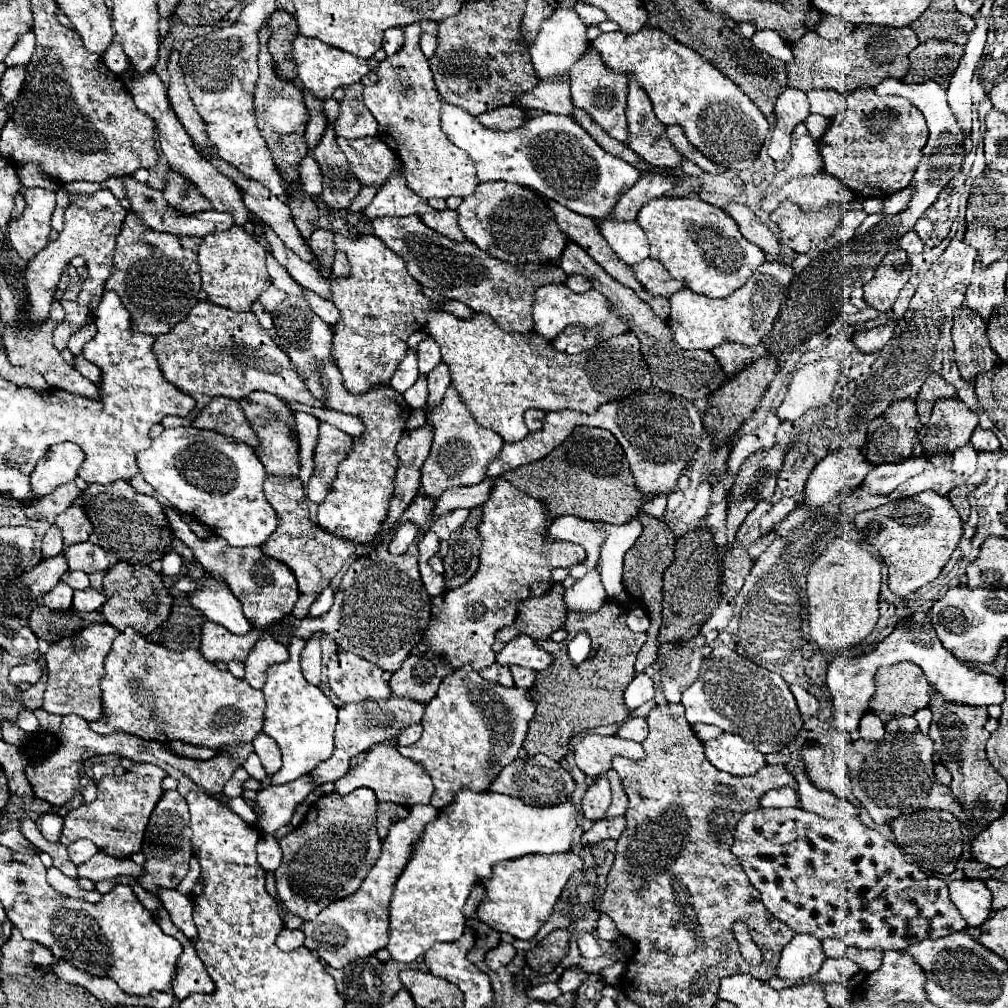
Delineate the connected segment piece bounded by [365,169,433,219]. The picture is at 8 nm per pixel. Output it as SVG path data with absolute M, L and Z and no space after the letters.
M403 169L395 171L377 191L371 205L365 209L365 215L375 217L405 217L405 215L425 215L433 213L425 199L411 193L403 177Z

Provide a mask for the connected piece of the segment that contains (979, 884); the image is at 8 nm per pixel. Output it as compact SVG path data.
M977 879L951 881L949 893L951 893L951 901L961 911L969 927L981 927L993 913L991 891L983 881L977 881Z

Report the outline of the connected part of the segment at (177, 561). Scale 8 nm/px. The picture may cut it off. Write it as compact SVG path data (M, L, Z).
M171 551L171 553L167 553L167 555L161 559L161 573L163 573L165 577L173 577L173 575L177 575L177 573L181 571L181 565L183 565L181 555L175 553L175 551Z

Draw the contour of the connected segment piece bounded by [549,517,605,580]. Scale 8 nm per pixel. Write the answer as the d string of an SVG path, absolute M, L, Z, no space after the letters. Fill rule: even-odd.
M557 517L549 527L549 535L557 541L577 543L587 551L585 561L570 568L569 575L575 580L597 567L601 543L605 541L605 529L599 523L577 517Z

